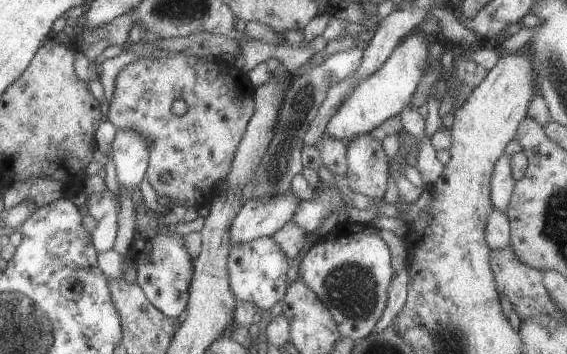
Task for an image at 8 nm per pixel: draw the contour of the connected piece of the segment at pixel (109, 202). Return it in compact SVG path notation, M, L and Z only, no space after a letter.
M107 189L103 192L95 191L89 195L87 201L88 215L96 220L96 227L90 233L90 243L96 253L113 248L118 229L118 207L114 194Z

